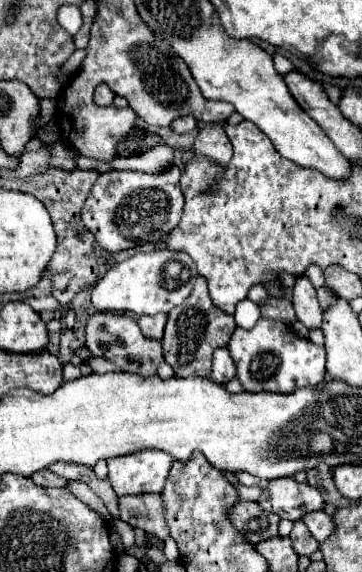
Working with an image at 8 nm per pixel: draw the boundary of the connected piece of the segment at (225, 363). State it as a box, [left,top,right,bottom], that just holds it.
[210,347,236,383]

